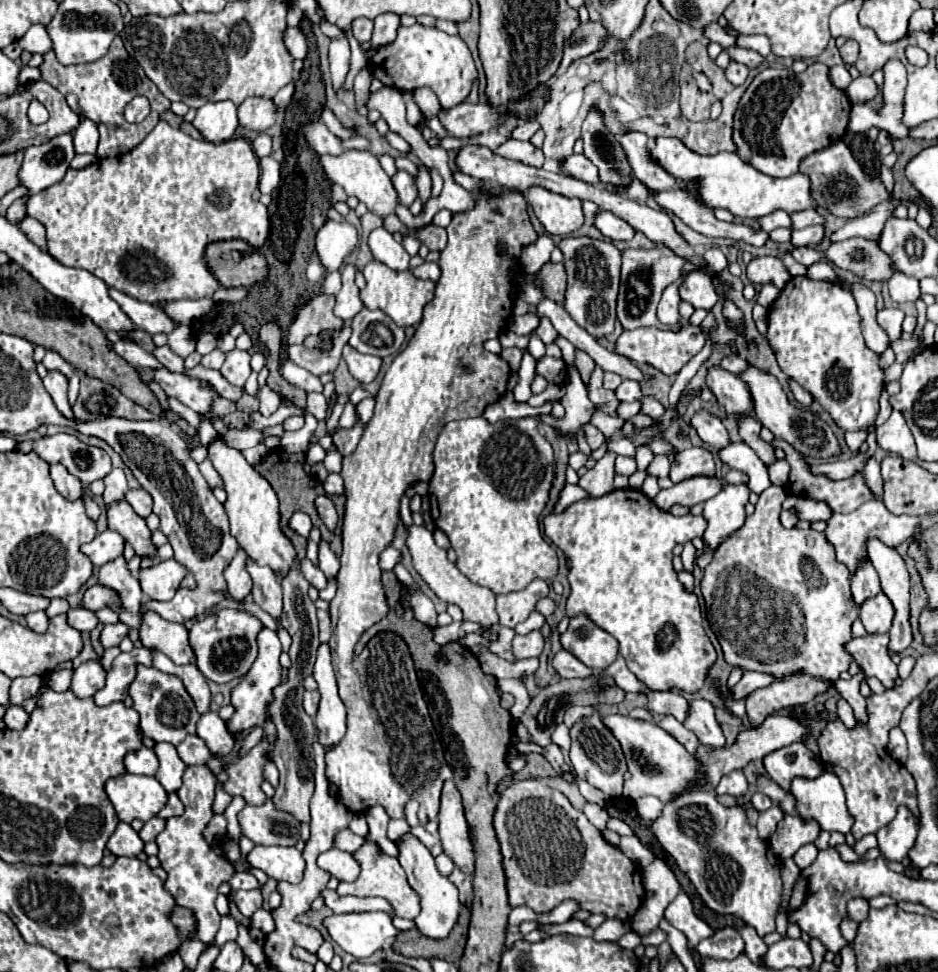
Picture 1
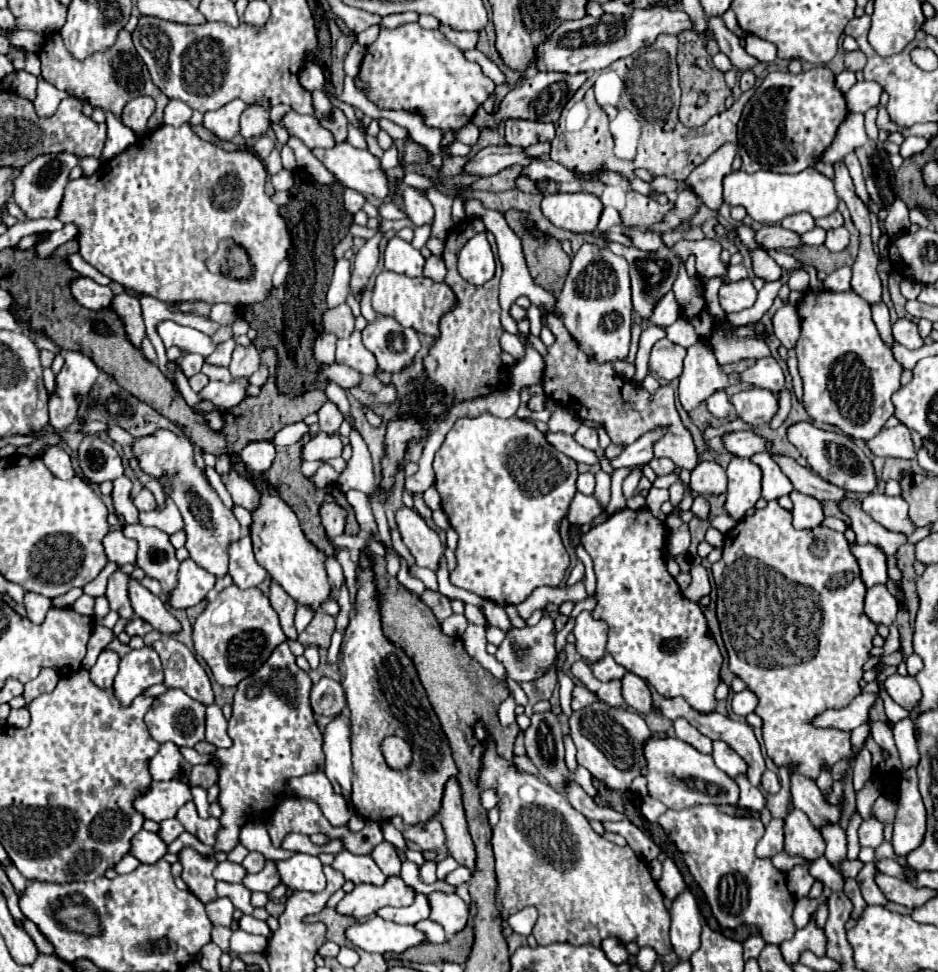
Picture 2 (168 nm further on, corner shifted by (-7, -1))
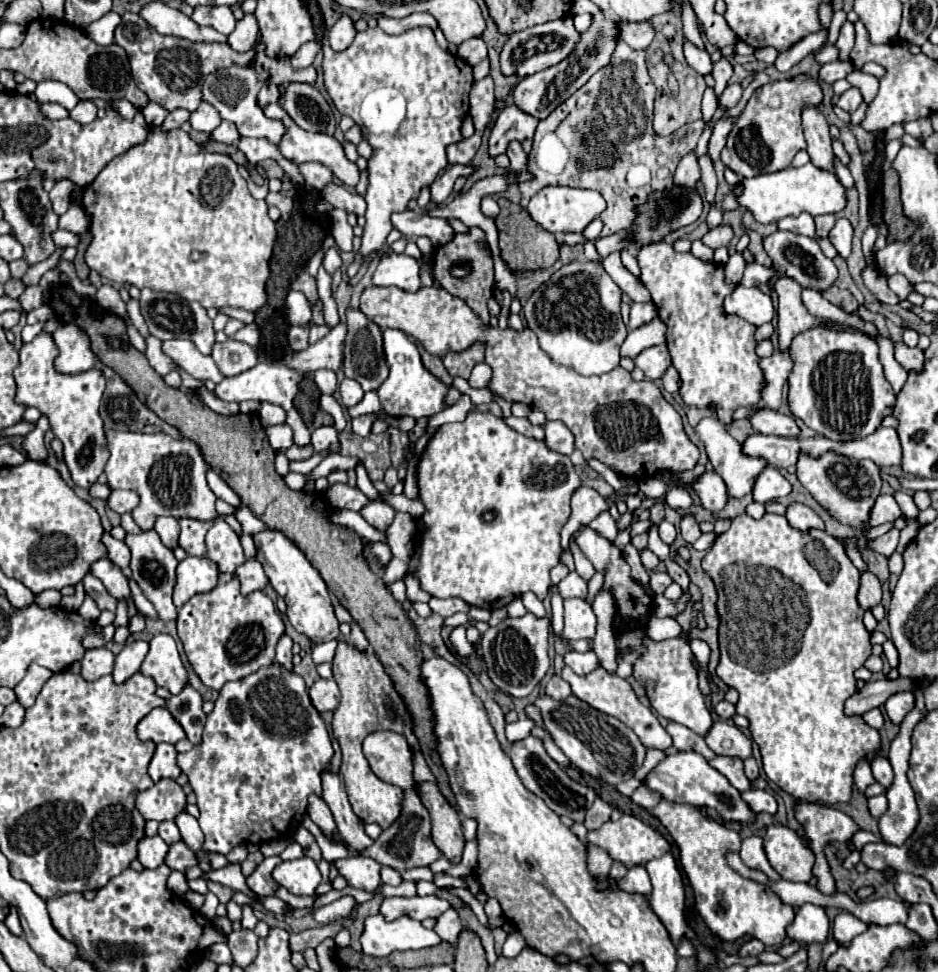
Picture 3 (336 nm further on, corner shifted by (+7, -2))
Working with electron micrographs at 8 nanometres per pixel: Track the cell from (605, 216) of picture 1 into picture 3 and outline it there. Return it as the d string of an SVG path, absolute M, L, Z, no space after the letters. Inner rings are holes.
M664 241L642 247L636 259L642 269L640 281L650 291L656 313L668 329L666 343L682 379L684 403L688 407L714 405L720 423L730 425L738 407L756 405L762 399L766 385L760 357L754 351L756 327L724 311L724 297L736 289L736 283L726 283L724 265L700 261L692 253L678 253Z

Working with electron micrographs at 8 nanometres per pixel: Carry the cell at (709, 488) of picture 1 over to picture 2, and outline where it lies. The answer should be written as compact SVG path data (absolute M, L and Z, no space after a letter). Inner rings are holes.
M696 496L696 498L694 498L694 504L692 504L692 512L694 512L696 516L700 516L700 518L708 518L708 510L710 510L708 500L706 500L704 496Z

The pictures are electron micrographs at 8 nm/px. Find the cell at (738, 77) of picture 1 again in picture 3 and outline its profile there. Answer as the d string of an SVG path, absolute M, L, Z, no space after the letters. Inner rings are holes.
M734 83L734 85L728 85L716 99L718 99L718 105L728 111L728 109L736 107L740 97L742 97L742 87L738 83Z

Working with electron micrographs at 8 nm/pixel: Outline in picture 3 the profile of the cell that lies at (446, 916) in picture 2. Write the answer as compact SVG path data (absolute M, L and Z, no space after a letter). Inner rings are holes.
M449 911L442 913L442 917L436 919L436 927L434 931L442 937L442 941L448 941L450 945L456 947L458 943L458 935L464 931L464 925L460 921L460 917L452 915Z

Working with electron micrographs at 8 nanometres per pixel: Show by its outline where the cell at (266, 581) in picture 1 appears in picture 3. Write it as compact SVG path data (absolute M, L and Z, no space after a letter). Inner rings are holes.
M282 635L280 641L278 641L278 647L276 647L276 663L282 665L288 671L294 669L294 665L292 665L292 639L288 635Z

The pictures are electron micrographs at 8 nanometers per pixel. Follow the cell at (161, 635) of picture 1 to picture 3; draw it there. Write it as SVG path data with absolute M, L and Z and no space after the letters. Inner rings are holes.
M104 557L104 559L94 561L94 563L92 563L92 567L90 567L90 571L92 571L92 575L94 575L94 577L98 577L98 579L104 583L106 591L108 591L112 597L130 601L130 587L128 587L128 579L124 577L124 573L120 571L120 567L118 567L118 565L114 565L110 559L106 559L106 557Z

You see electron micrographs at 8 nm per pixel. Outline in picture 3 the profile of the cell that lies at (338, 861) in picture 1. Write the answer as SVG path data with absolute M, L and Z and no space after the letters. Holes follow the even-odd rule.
M346 857L336 861L336 867L340 875L344 875L346 881L358 889L374 893L380 885L382 865L372 857Z

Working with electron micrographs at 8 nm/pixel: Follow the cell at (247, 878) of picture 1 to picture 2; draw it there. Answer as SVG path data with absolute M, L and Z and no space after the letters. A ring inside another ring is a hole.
M268 860L266 866L264 866L258 874L246 874L244 880L242 880L242 884L244 884L248 890L252 890L252 892L260 890L260 892L266 892L266 894L268 894L274 886L280 884L280 876L278 876L278 872L276 872L274 862Z

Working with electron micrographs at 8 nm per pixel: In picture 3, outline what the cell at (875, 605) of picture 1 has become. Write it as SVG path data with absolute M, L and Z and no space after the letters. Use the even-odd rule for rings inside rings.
M864 571L862 573L862 581L860 581L860 591L858 591L858 603L862 609L872 609L876 603L880 603L882 599L882 587L880 587L880 579L870 573Z

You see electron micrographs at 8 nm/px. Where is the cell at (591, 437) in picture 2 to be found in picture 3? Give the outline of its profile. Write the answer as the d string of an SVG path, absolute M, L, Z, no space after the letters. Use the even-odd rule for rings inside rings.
M546 421L542 429L546 433L544 441L548 449L564 455L570 455L574 451L574 435L570 433L570 429L566 429L566 425L562 425L562 421Z

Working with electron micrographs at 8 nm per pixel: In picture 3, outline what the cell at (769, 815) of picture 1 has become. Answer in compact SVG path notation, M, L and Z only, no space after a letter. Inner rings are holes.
M748 837L742 841L742 849L740 849L740 857L742 861L752 867L752 869L760 869L764 871L768 877L772 879L780 879L778 873L774 873L774 869L770 869L770 863L766 861L766 853L762 849L762 839L760 837Z

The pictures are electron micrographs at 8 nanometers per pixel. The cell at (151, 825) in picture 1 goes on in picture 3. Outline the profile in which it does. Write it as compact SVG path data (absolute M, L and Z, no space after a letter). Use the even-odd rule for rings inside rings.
M162 821L162 823L160 823L160 829L158 829L158 835L160 835L168 845L178 843L178 841L182 839L182 837L180 837L180 831L178 831L178 827L176 827L174 821Z

